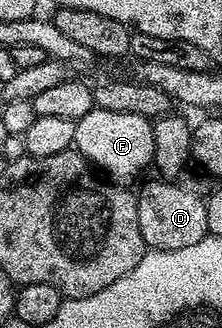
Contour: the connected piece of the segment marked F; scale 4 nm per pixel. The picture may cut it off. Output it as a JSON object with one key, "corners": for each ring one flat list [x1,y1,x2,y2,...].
{"corners":[[93,107,87,114,83,114,83,118,77,120,73,148,88,158,89,163,102,173,118,181,129,182,125,180,139,175,145,167,153,164,153,125,139,114,118,114,115,110]]}

